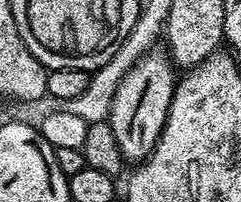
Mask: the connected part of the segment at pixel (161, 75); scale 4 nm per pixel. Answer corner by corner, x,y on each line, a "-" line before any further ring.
152,52
139,58
137,64
129,68
121,84
117,84
109,121
113,128
113,136
117,136
117,148
121,148
128,163
142,162
157,144
167,119
169,104
173,100
177,81
177,74
174,72
176,73
173,63
166,53

